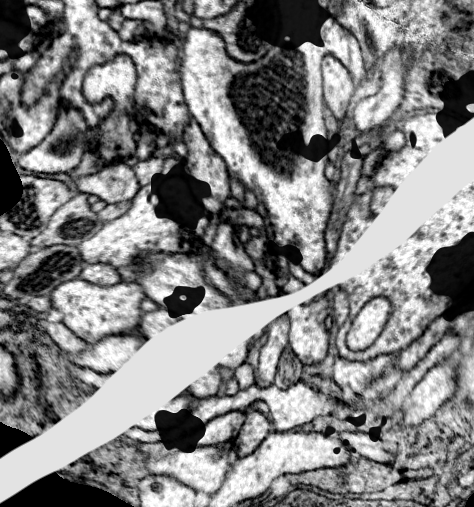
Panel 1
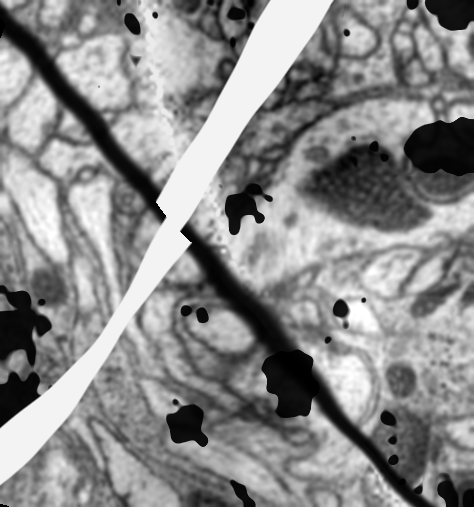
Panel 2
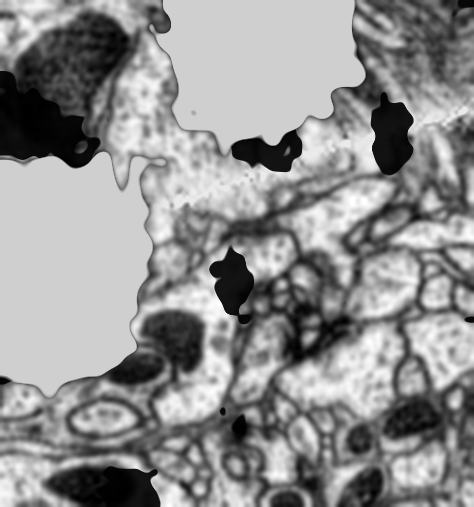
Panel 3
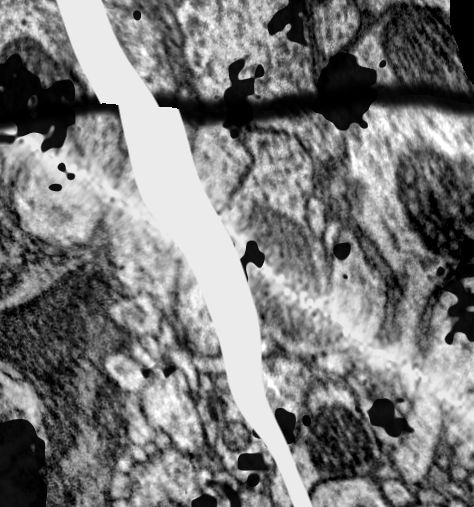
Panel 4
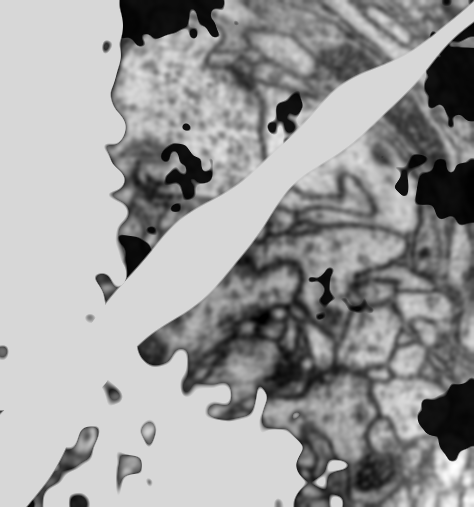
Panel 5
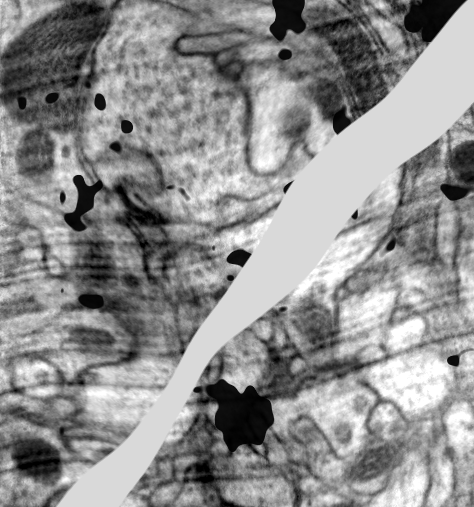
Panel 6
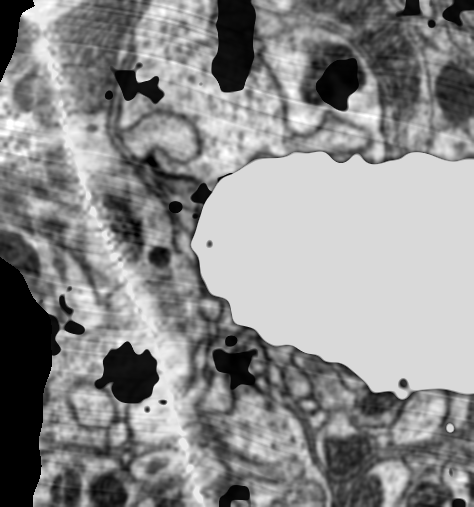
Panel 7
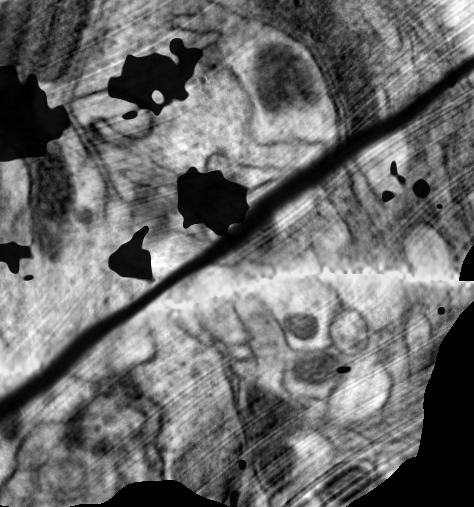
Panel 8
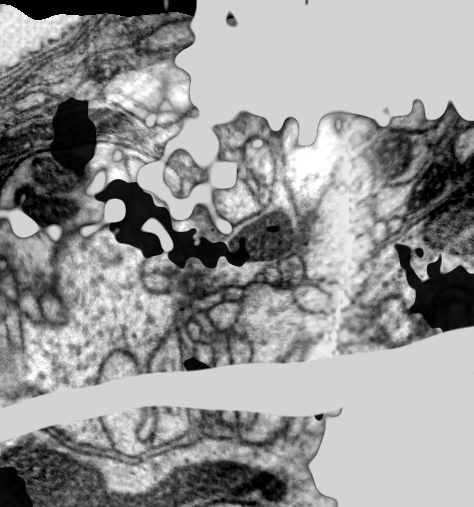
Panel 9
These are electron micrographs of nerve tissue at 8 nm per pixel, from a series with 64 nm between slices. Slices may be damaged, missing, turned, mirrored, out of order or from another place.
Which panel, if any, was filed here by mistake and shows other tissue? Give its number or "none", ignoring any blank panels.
4

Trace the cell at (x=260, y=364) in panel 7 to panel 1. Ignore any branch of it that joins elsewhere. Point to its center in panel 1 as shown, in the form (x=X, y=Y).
(x=147, y=170)

